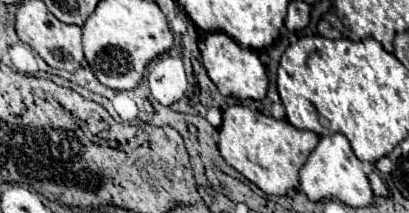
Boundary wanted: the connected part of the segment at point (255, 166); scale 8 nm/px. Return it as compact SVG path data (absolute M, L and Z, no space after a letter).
M232 104L232 106L224 108L222 126L218 128L218 148L220 148L222 158L268 196L284 196L290 188L298 188L298 170L306 162L310 150L318 144L318 138L320 136L316 136L314 132L298 130L298 128L290 126L286 120L276 120L276 118L264 116L262 112L250 110L244 104Z

